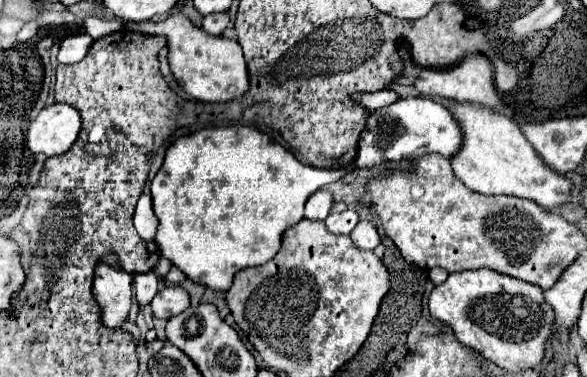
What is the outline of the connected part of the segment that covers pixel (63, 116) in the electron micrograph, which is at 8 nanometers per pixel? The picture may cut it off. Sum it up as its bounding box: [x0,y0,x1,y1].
[26,103,80,157]

